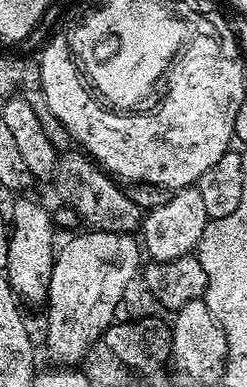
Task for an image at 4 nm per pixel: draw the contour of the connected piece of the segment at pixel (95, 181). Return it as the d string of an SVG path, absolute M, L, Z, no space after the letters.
M65 152L56 162L54 182L60 197L85 221L85 226L101 233L135 234L142 225L142 210L135 205L132 193L123 193L121 186L105 173L91 157L81 152Z

